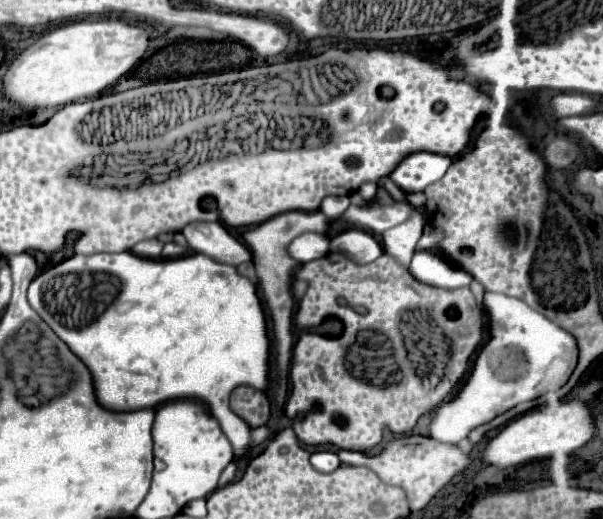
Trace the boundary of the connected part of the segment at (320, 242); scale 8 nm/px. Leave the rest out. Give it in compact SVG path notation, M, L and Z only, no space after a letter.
M308 232L308 234L302 234L298 236L296 240L290 242L288 246L288 254L300 262L300 264L306 264L310 260L316 260L316 258L322 258L328 254L328 244L330 240L324 236L324 234L314 234L314 232Z

